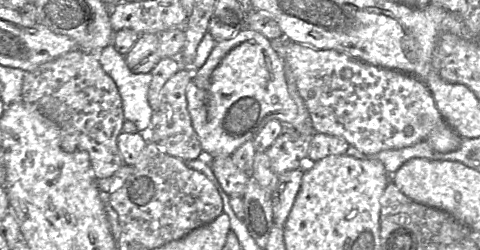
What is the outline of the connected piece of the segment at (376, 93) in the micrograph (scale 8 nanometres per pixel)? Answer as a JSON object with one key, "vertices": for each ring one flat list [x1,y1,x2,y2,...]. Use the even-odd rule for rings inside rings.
{"vertices":[[287,41,283,62,294,75,296,85,318,133,343,138,366,155,400,149,424,141,436,124,444,120,427,86,418,78,353,58,336,50,321,50]]}

